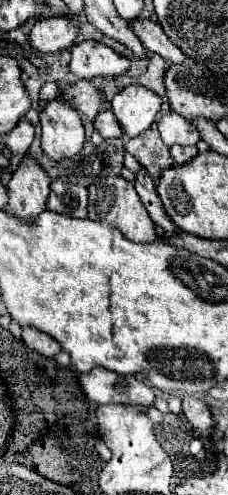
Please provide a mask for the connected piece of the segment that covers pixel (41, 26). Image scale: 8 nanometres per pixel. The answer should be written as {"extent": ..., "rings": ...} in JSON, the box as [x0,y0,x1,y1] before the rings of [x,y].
{"extent":[29,17,77,55],"rings":[[[53,17],[53,21],[37,21],[29,33],[29,45],[47,55],[69,49],[77,37],[77,25],[69,17]]]}

